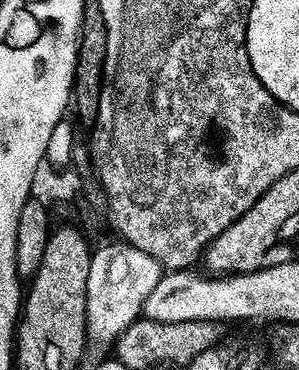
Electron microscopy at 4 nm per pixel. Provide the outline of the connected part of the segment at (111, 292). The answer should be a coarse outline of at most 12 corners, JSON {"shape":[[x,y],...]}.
{"shape":[[126,243],[91,254],[87,335],[140,320],[160,261]]}

